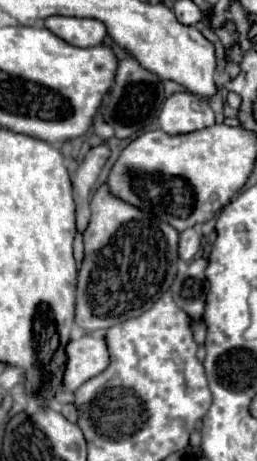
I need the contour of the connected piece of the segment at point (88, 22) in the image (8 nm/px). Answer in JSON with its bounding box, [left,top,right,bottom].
[45,17,105,47]

